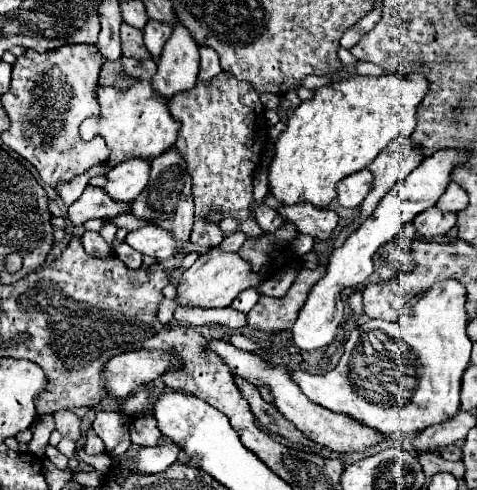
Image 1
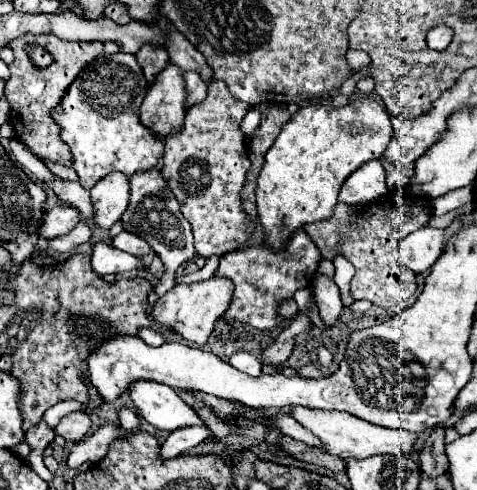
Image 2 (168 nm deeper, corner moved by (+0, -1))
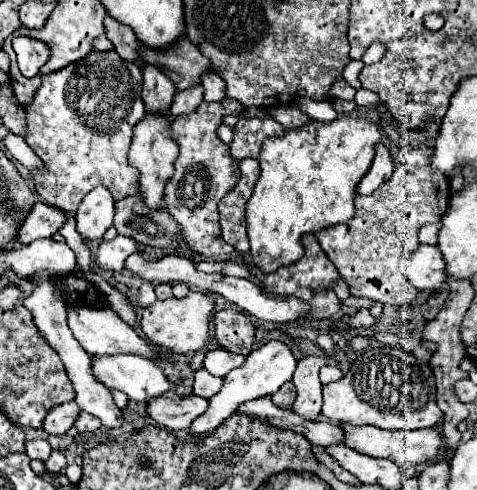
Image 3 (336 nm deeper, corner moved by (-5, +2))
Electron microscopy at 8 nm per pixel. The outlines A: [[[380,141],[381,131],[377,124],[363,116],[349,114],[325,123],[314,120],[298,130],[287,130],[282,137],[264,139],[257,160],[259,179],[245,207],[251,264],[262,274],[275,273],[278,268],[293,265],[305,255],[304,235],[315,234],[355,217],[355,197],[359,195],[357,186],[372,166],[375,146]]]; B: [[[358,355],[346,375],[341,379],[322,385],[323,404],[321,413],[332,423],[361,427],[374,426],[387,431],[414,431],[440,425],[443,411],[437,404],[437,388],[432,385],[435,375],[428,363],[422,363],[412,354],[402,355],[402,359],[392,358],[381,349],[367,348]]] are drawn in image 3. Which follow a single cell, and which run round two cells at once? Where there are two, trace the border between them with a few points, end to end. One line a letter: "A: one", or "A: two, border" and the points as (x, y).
A: one
B: one

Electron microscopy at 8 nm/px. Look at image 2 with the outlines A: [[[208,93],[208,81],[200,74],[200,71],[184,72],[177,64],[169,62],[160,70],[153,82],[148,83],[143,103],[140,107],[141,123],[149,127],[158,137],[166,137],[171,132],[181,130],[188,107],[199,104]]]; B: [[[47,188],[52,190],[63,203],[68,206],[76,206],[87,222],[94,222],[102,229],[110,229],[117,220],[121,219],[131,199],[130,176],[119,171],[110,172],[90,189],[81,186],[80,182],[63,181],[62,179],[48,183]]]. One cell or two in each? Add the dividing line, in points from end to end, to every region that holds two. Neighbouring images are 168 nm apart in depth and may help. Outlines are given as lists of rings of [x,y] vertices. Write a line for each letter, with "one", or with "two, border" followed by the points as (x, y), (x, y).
A: two, border (184, 72), (186, 89), (188, 106)
B: two, border (90, 189), (89, 195), (95, 209), (95, 221)

